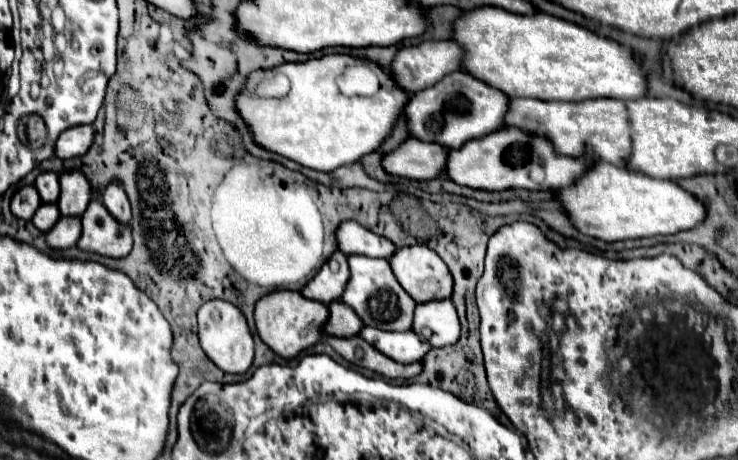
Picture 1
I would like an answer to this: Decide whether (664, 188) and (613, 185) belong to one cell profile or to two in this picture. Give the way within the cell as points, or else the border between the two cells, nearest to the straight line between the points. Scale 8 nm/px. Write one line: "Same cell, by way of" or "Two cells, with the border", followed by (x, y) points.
Same cell, by way of (636, 198)

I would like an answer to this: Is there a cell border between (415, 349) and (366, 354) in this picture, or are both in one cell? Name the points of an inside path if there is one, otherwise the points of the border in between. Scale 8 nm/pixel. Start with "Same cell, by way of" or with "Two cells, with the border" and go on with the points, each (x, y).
Two cells, with the border (360, 334), (362, 339), (373, 344), (374, 347), (378, 348), (378, 351), (390, 356), (390, 359), (393, 359), (396, 363), (410, 364), (422, 362)

